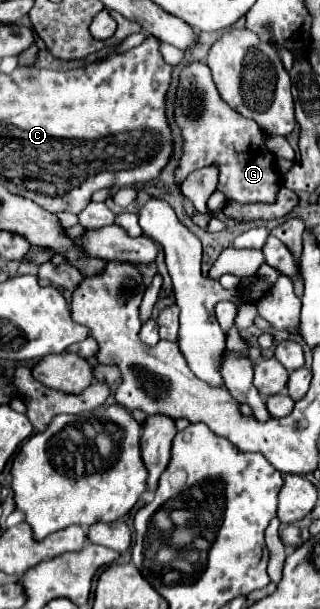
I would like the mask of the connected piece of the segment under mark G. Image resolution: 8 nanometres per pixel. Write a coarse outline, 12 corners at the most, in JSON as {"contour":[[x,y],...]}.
{"contour":[[206,63],[182,67],[182,183],[216,165],[238,203],[276,201],[264,131],[222,101]]}

